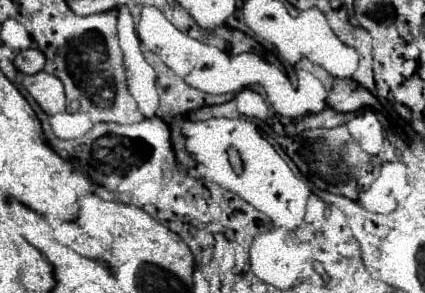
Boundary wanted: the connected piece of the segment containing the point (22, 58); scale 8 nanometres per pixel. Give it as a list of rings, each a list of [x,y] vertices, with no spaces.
[[[26,48],[16,56],[16,66],[24,72],[24,74],[34,74],[40,72],[46,64],[46,56],[40,48]]]

